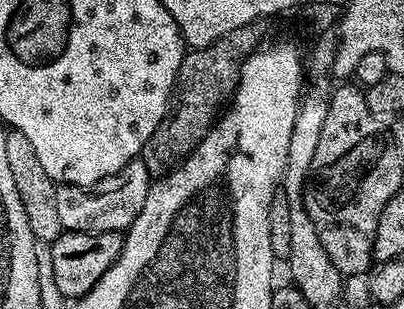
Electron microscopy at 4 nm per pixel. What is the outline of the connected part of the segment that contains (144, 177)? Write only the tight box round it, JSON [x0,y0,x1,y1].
[56,158,152,232]

